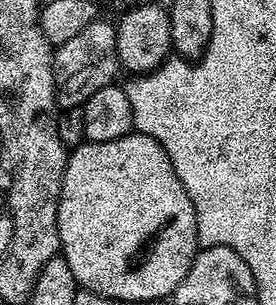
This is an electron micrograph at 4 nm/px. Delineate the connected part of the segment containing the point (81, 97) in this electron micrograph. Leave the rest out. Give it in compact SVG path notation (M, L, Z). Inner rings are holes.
M102 19L91 21L89 27L81 31L81 35L73 35L73 39L58 46L53 56L55 58L55 104L60 110L78 109L86 103L89 95L93 95L93 91L112 84L116 80L115 72L120 72L115 25Z

